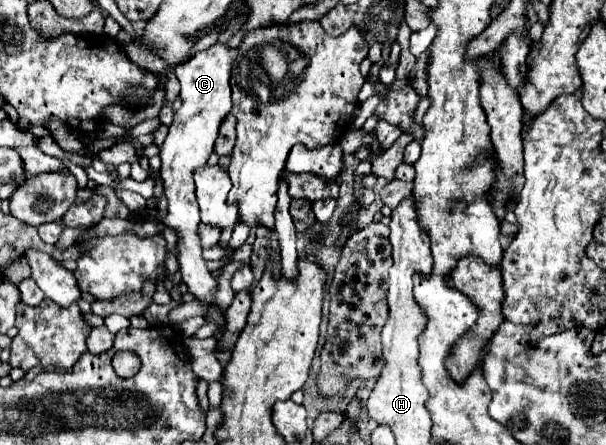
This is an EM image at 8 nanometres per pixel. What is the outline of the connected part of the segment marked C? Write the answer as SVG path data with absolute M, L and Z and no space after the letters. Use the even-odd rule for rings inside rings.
M214 44L204 52L194 54L190 60L174 68L176 78L182 86L180 100L182 106L174 114L174 122L170 126L168 138L160 146L160 176L164 180L164 190L168 196L168 214L164 224L174 228L180 236L178 240L178 264L182 272L182 282L188 286L190 294L194 294L202 302L214 302L216 280L210 276L206 268L206 260L202 258L200 238L198 238L198 224L200 224L200 210L196 204L194 194L194 178L192 174L204 166L214 152L214 144L218 138L220 122L232 110L232 88L230 88L230 74L236 62L238 48L230 48L228 44Z

